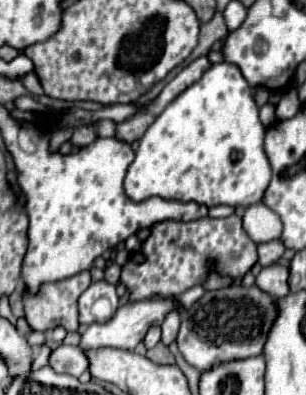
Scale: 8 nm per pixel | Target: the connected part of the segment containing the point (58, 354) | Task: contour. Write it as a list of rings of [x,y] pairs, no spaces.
[[[59,345],[49,355],[49,367],[57,373],[67,373],[67,375],[79,377],[83,371],[87,371],[87,357],[81,347]]]

